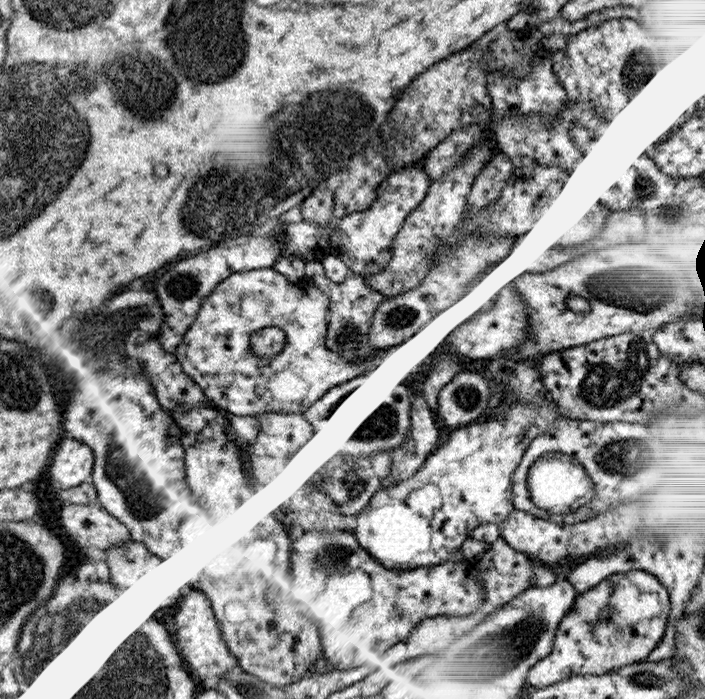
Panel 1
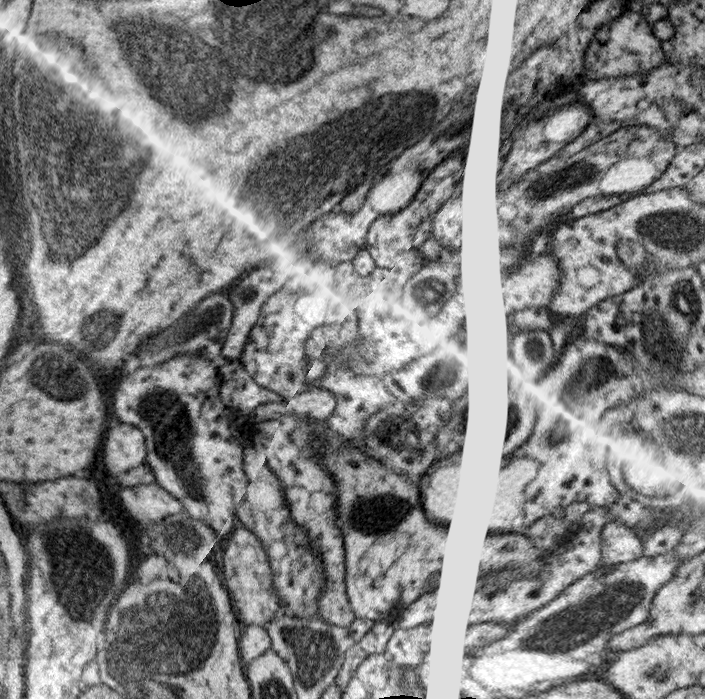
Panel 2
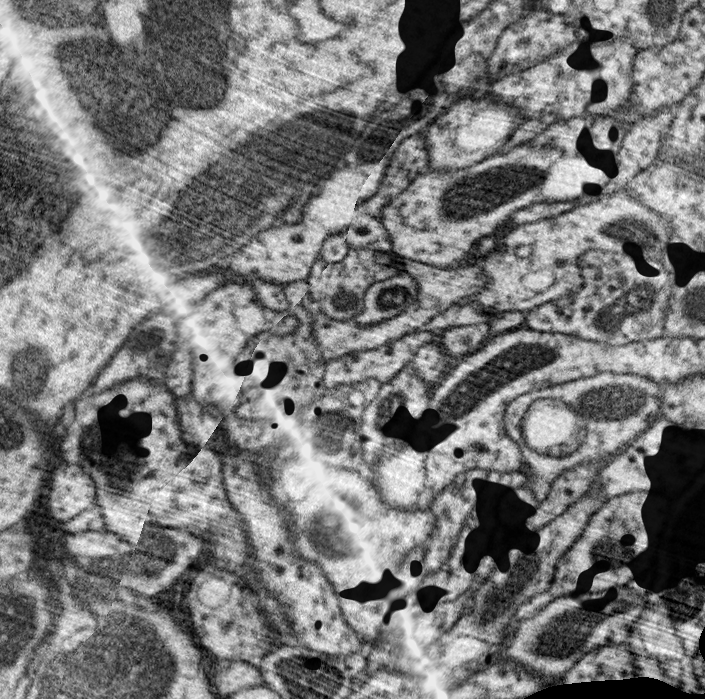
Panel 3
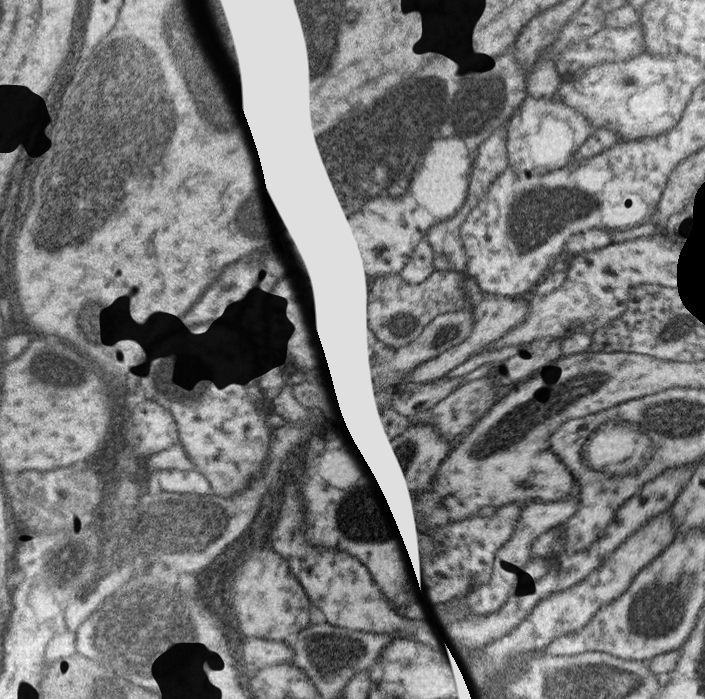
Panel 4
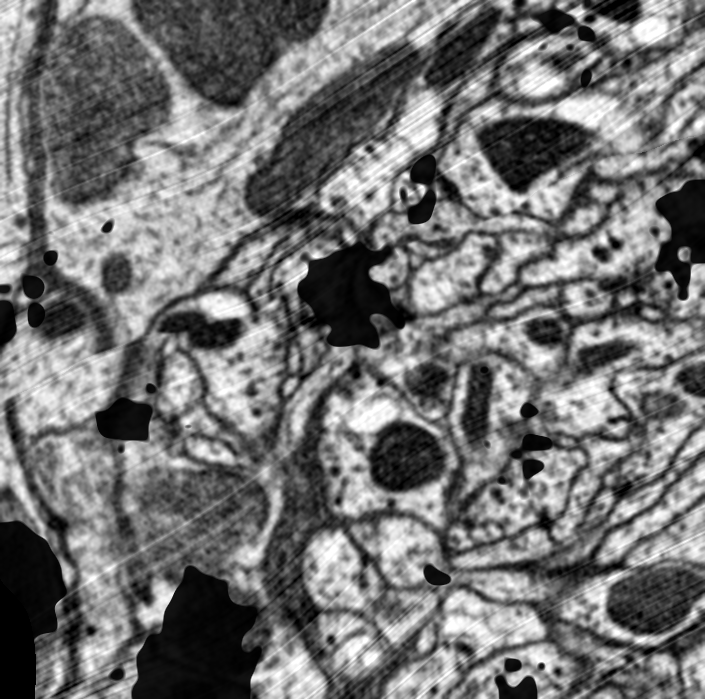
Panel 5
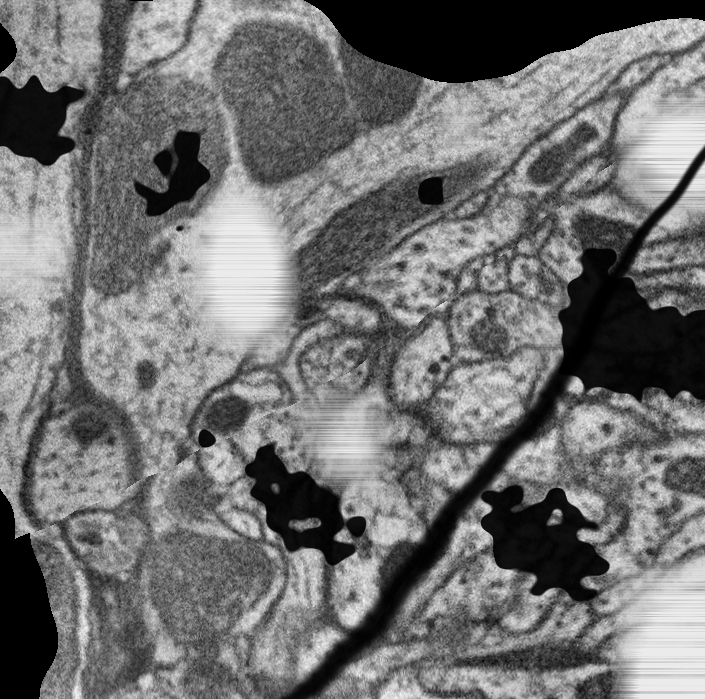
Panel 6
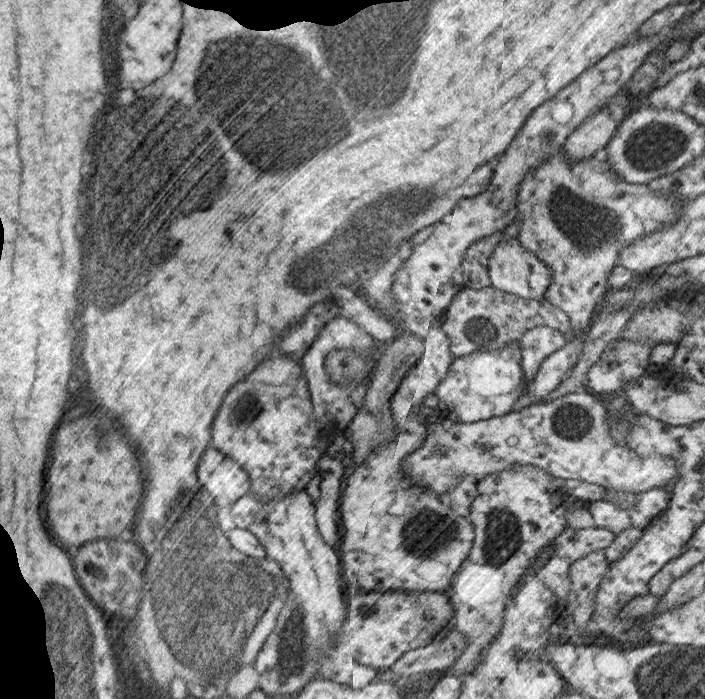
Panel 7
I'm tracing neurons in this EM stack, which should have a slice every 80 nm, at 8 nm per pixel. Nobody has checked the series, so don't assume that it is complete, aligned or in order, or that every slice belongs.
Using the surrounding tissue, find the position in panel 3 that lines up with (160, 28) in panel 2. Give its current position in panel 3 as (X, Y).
(104, 58)

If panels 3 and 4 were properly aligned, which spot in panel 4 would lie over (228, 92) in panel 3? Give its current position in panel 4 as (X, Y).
(332, 61)

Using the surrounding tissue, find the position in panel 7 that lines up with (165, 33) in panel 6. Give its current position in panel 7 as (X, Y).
(151, 53)

